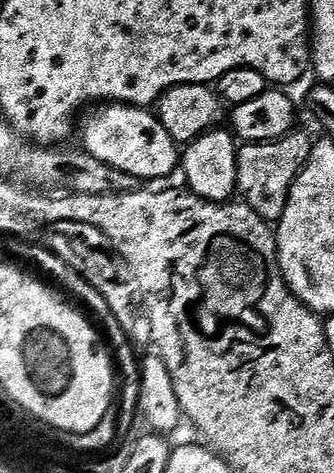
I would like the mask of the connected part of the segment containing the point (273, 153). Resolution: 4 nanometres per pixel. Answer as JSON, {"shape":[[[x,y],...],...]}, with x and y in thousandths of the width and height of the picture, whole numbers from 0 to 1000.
{"shape":[[[874,279],[829,300],[754,300],[713,311],[710,410],[746,440],[757,440],[757,448],[769,448],[769,457],[781,457],[781,465],[835,471],[865,431],[877,389],[931,330],[937,292],[895,281]]]}

